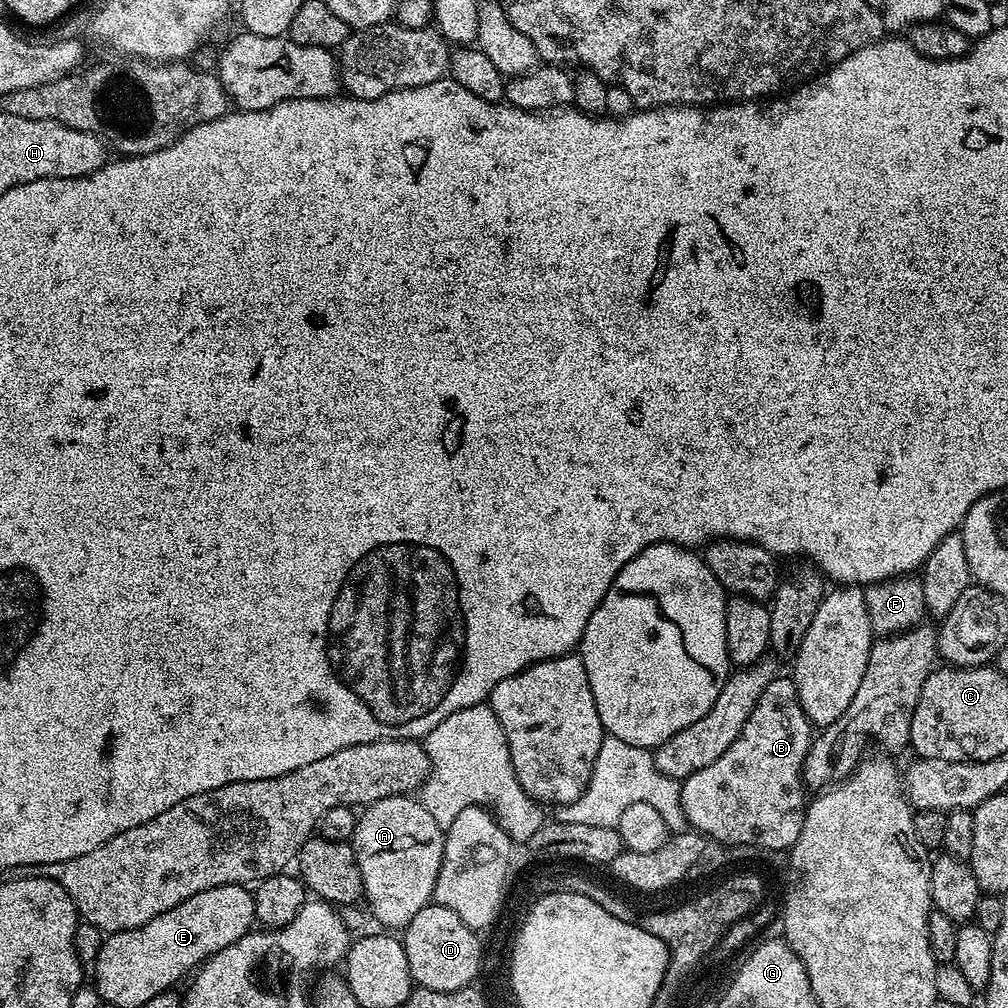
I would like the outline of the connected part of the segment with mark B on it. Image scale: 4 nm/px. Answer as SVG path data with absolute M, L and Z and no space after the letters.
M788 674L777 675L776 680L762 690L758 706L754 706L754 714L746 718L742 734L734 738L734 746L730 746L722 758L710 762L710 766L698 770L698 774L690 774L682 781L680 801L687 823L709 841L745 844L767 851L792 849L804 825L804 763L813 739L814 725L802 708L793 677Z

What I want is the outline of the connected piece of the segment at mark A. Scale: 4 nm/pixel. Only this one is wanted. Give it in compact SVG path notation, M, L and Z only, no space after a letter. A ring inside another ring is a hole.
M411 795L387 796L378 802L367 805L359 813L356 821L356 833L351 838L351 846L358 858L358 870L362 874L362 886L364 887L363 899L368 900L368 908L376 915L380 924L385 924L388 930L403 930L432 900L434 886L438 882L438 870L442 866L442 854L444 853L445 829L430 818L430 810L420 805L419 799Z

